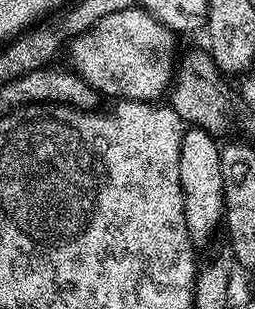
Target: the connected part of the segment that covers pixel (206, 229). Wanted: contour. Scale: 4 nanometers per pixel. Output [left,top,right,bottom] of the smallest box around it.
[178,126,224,246]

